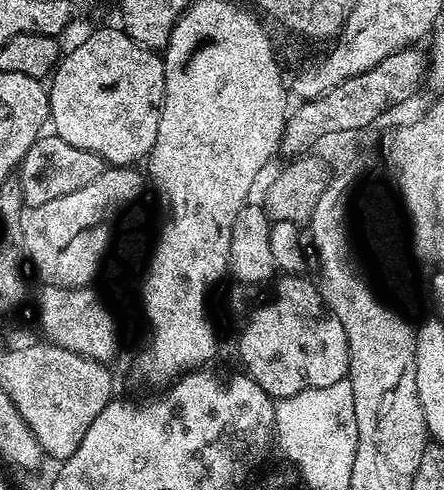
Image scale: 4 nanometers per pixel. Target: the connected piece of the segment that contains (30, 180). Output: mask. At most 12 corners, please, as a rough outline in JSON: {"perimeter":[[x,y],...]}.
{"perimeter":[[54,134],[19,163],[26,207],[89,186],[105,161]]}

